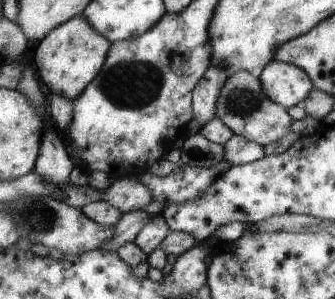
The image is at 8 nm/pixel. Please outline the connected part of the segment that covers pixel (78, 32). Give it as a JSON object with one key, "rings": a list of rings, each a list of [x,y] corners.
{"rings":[[[75,16],[56,27],[35,50],[35,67],[52,93],[63,94],[73,101],[91,83],[104,67],[112,44],[84,17]]]}

